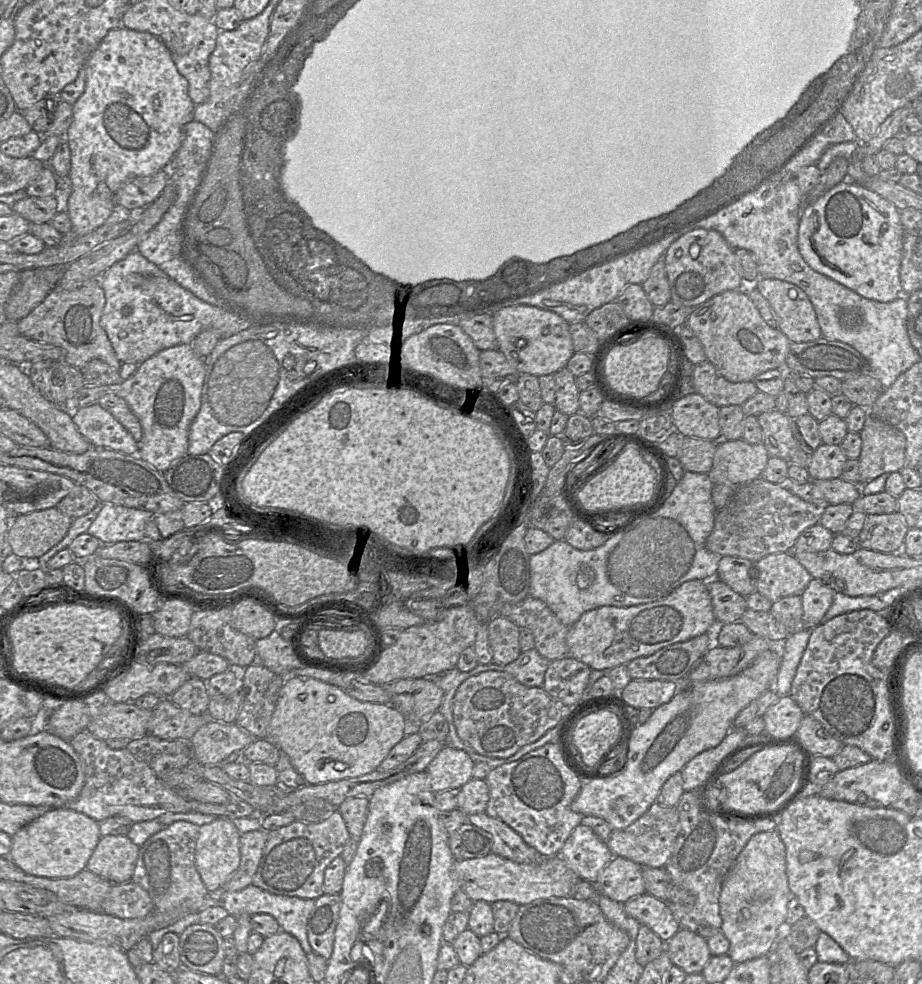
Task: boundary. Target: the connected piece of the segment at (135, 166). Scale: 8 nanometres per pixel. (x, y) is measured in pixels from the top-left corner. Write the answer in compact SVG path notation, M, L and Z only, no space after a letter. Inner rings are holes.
M123 25L109 30L97 48L88 57L84 68L86 71L85 89L82 95L72 105L73 119L65 134L71 155L71 167L68 177L72 186L71 192L65 200L65 212L67 212L70 217L72 229L69 234L64 236L64 239L79 238L103 225L107 219L116 217L119 210L115 203L115 193L126 180L134 177L149 176L162 169L169 170L171 162L181 146L184 126L194 119L195 104L189 97L188 81L177 70L171 53L165 44L159 38L148 32L131 30Z

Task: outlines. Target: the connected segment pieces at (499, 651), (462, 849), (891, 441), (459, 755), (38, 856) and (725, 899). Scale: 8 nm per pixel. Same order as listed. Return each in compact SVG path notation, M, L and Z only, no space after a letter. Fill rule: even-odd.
M495 617L487 623L492 663L510 664L521 654L519 627L506 617Z
M465 821L449 834L449 847L456 861L479 858L491 853L491 837L486 831Z
M866 409L864 426L859 434L862 439L858 458L860 485L905 467L906 439L900 430L870 415Z
M444 745L428 764L426 772L432 791L461 789L473 779L474 761L463 750Z
M53 808L12 836L9 858L25 873L48 878L69 878L86 869L100 838L96 820L68 808Z
M777 830L752 836L724 877L719 897L719 912L722 918L721 932L729 941L728 955L735 964L770 953L781 934L788 927L786 926L786 916L788 902L792 897L786 873L785 845Z

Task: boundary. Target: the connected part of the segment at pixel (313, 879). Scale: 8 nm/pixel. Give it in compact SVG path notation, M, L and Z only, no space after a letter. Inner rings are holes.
M338 810L320 822L294 821L269 831L252 884L271 894L316 900L324 894L325 869L341 855L349 838L349 831Z

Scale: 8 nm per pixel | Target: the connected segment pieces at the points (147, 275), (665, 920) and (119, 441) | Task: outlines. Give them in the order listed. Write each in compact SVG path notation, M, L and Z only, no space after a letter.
M138 250L110 266L100 276L100 284L105 294L100 325L121 363L141 364L161 350L190 344L206 329L216 331L222 339L250 327L248 320L197 298Z
M649 893L624 902L623 907L627 915L648 926L666 943L681 928L667 904Z
M98 403L74 411L72 419L92 448L112 449L128 455L138 454L139 443L110 412Z

